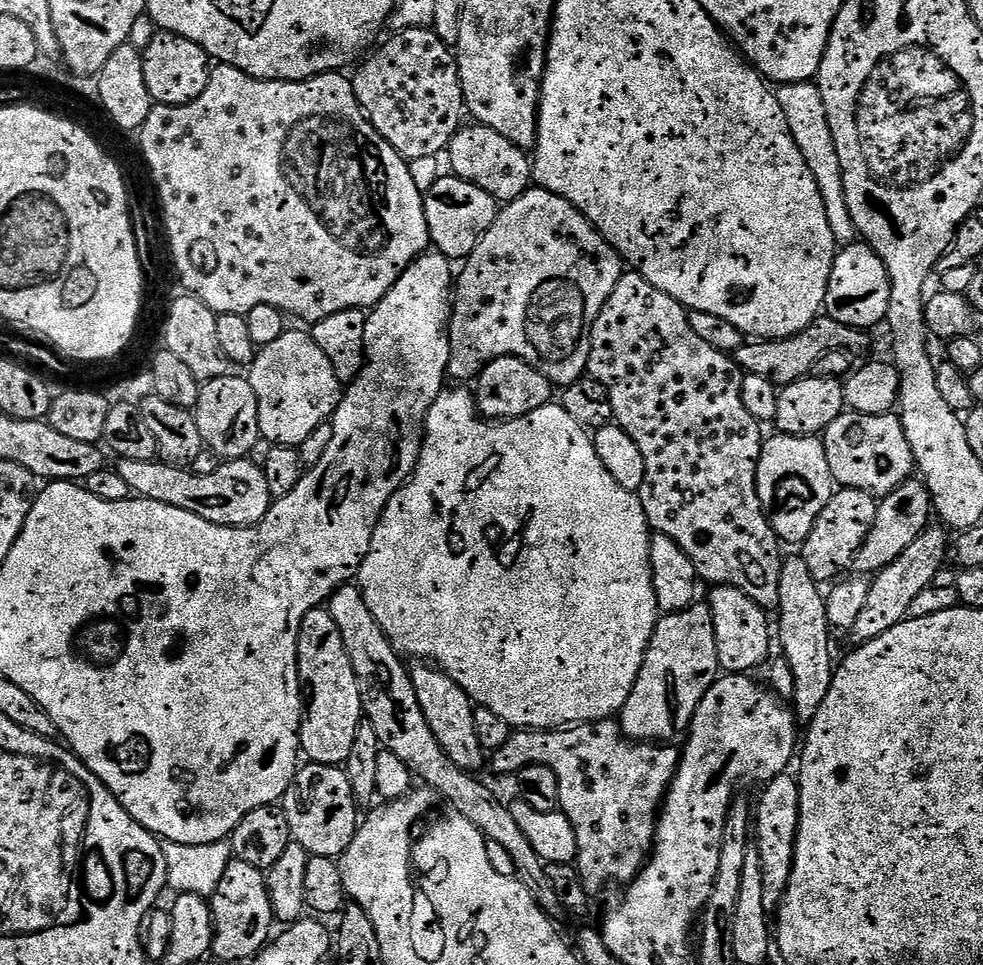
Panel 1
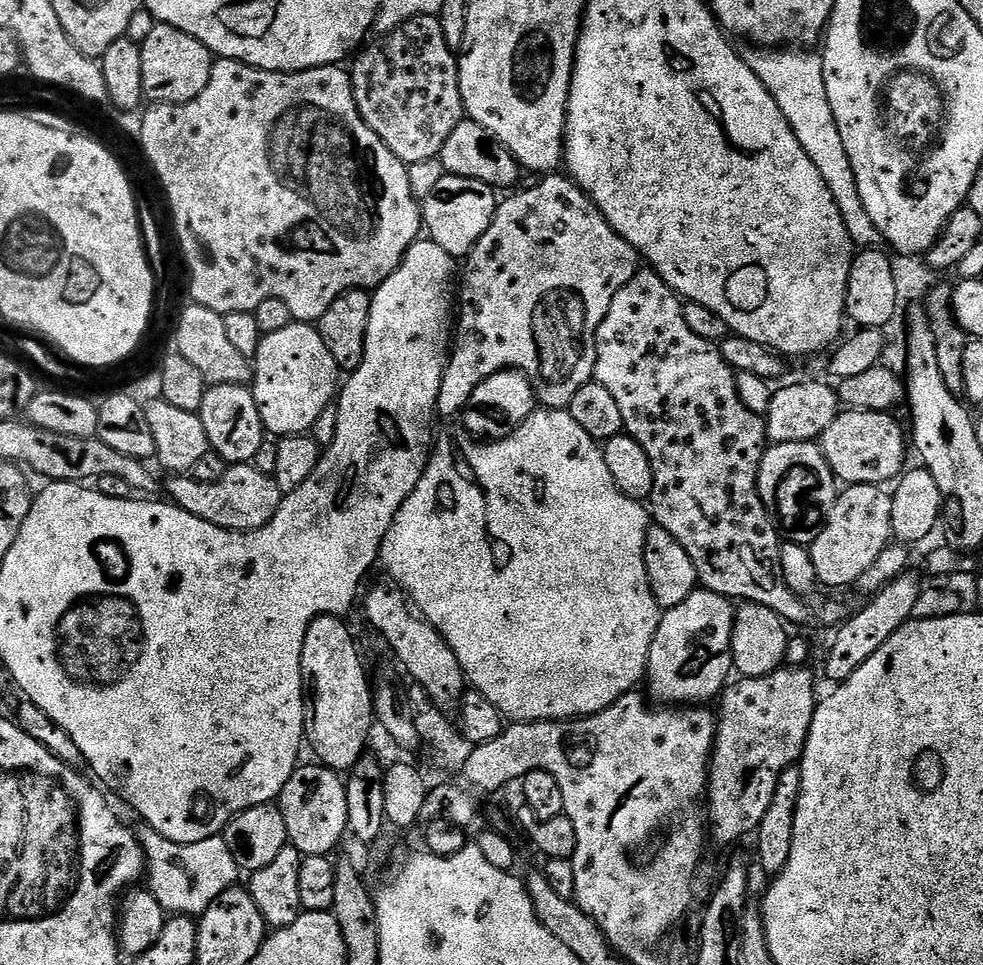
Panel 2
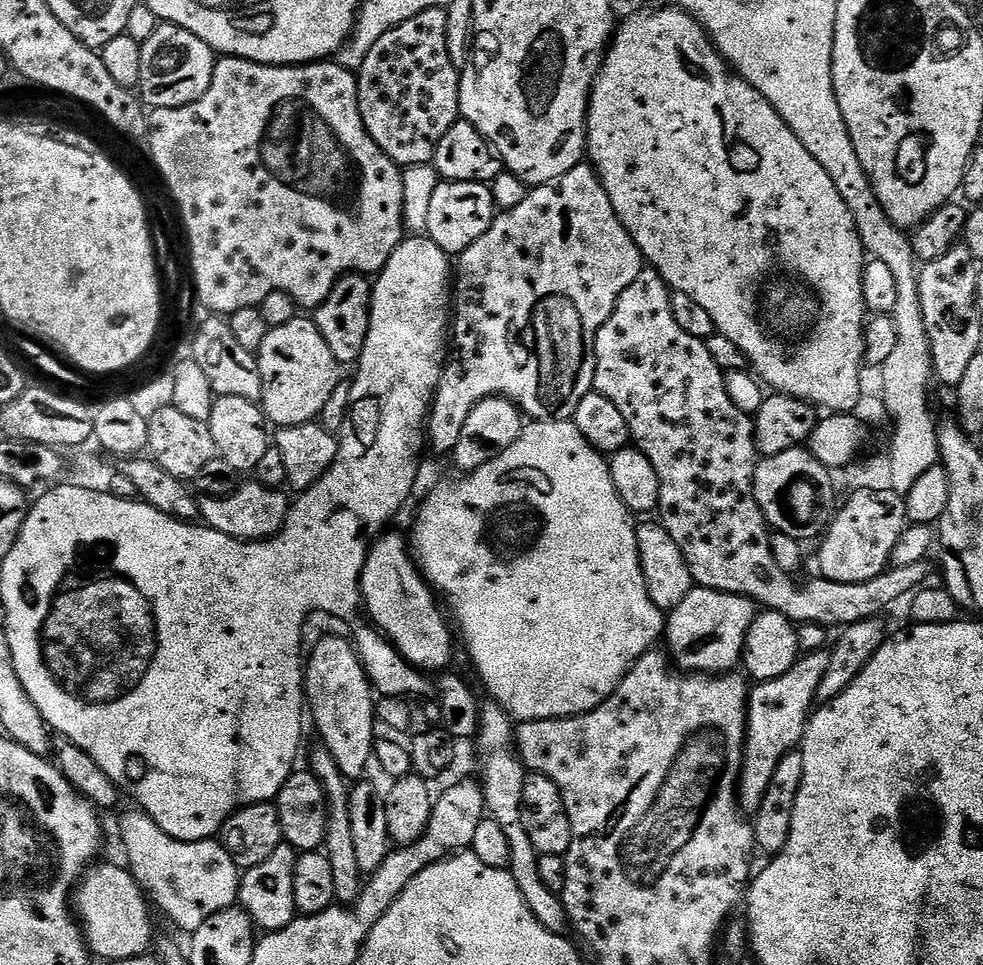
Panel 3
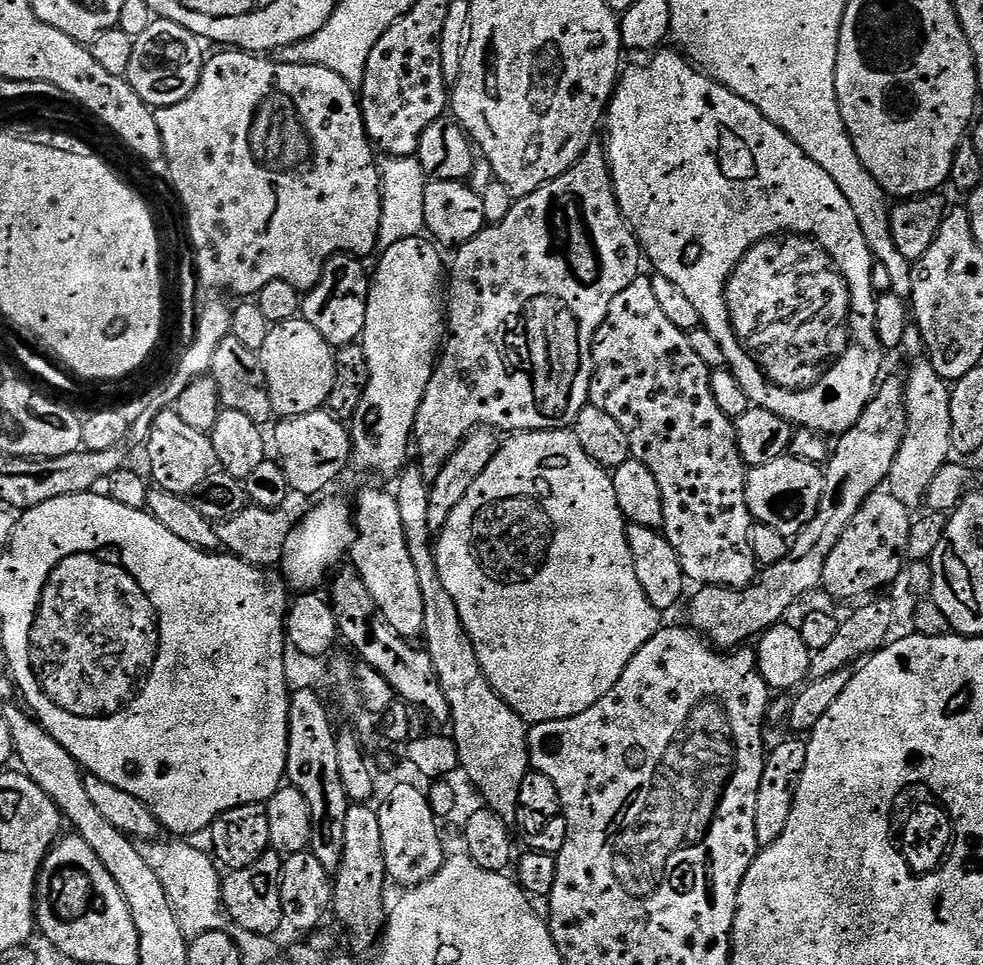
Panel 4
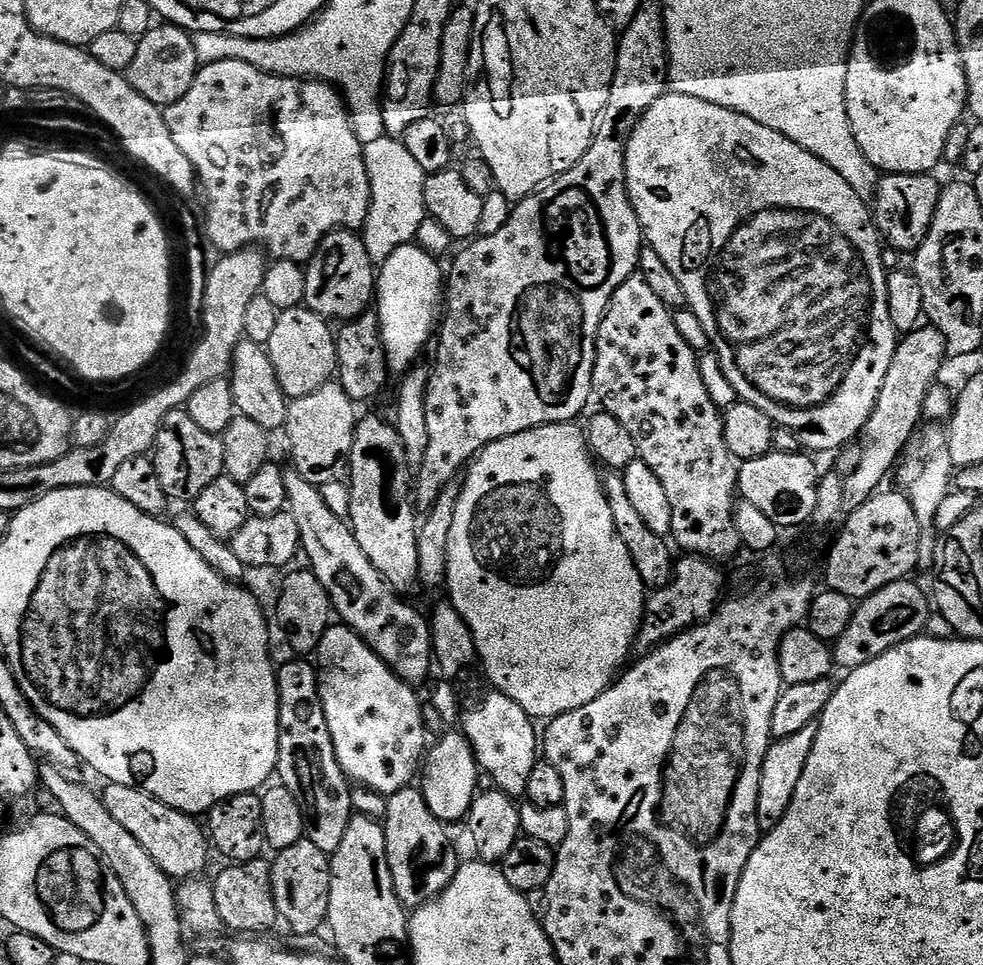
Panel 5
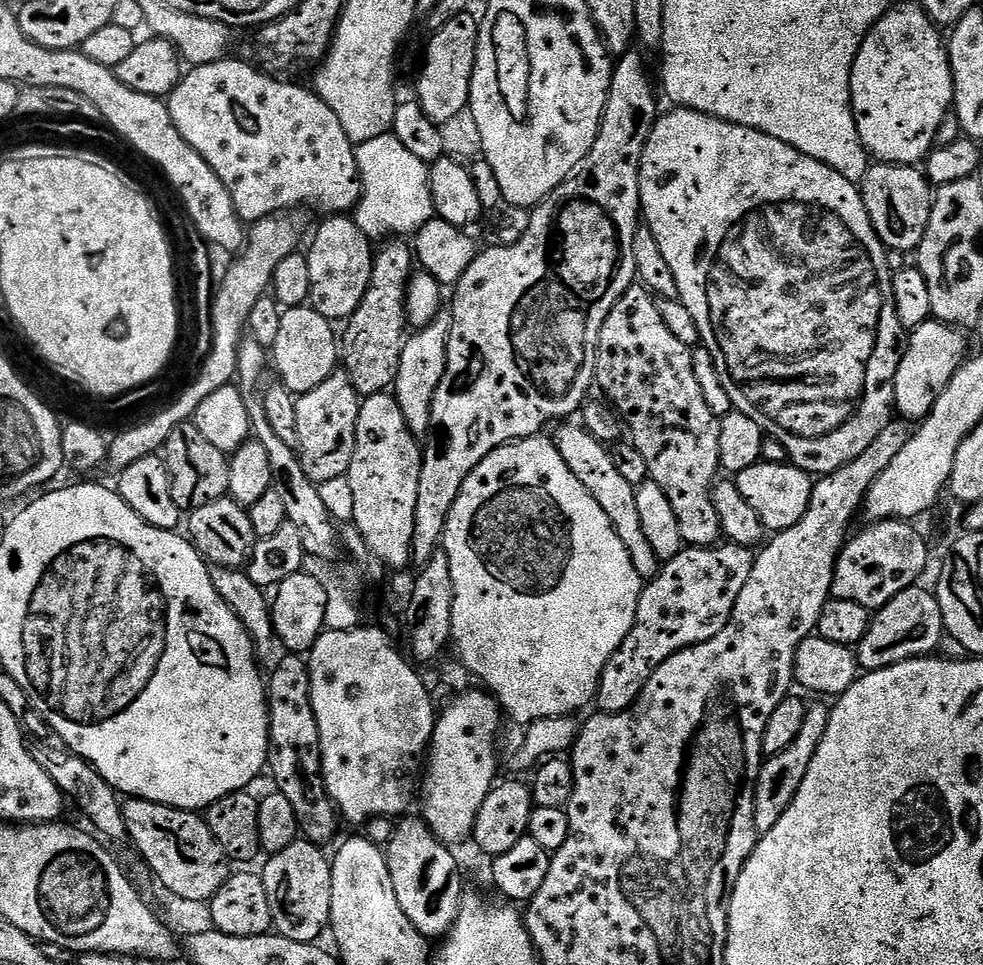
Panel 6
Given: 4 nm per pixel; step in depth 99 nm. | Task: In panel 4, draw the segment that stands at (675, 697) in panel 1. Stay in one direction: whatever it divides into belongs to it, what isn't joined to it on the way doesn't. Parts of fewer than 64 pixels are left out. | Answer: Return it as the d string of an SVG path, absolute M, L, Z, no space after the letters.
M892 376L881 379L876 394L862 410L862 418L854 422L854 426L848 432L843 433L835 441L834 451L826 461L824 474L824 497L810 522L794 538L790 551L786 558L769 563L768 568L759 573L758 579L744 588L722 588L718 584L709 584L699 589L700 593L692 600L691 627L703 634L717 649L735 650L747 645L753 638L759 637L770 626L781 623L784 616L807 592L812 592L822 584L822 570L826 570L826 558L830 558L830 550L838 546L838 538L842 538L842 530L850 526L854 514L870 498L872 492L877 491L887 481L890 474L890 466L894 466L894 458L898 454L898 446L902 446L902 438L906 438L906 426L908 415L904 405L904 380L901 377Z

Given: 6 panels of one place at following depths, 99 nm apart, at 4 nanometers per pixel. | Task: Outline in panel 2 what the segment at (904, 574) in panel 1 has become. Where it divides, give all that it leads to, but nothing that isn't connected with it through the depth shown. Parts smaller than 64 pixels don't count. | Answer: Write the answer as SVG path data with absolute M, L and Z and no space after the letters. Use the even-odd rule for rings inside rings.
M905 574L893 580L891 584L881 588L879 592L871 597L872 600L857 616L852 616L836 632L832 645L828 648L828 657L824 660L824 672L832 679L832 682L843 682L879 650L885 642L891 638L902 627L908 623L912 612L917 611L922 600L922 584L912 577L912 574ZM912 612L912 613L911 613Z

